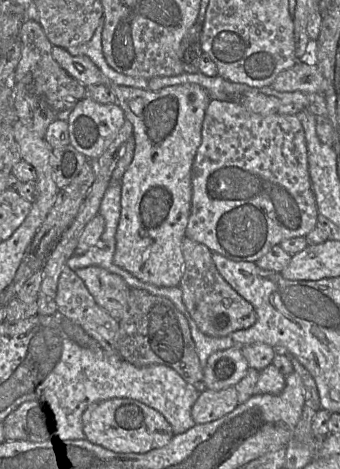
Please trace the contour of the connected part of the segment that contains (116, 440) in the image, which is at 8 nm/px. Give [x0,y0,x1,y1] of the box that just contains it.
[83,398,175,453]

